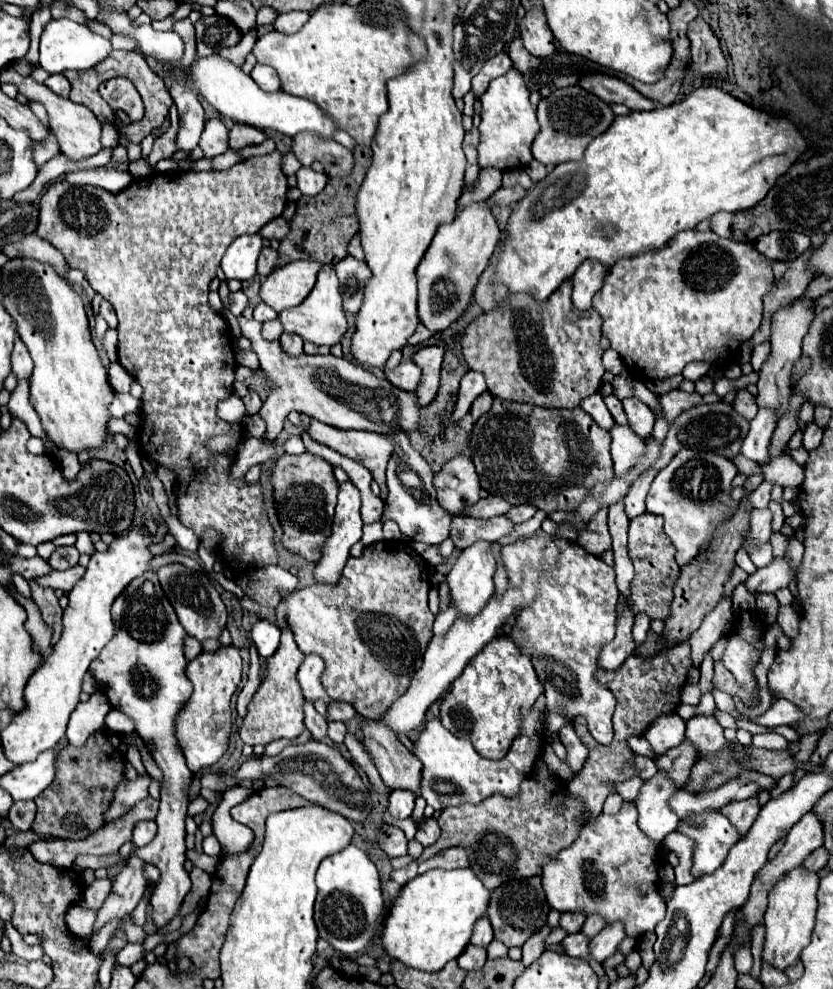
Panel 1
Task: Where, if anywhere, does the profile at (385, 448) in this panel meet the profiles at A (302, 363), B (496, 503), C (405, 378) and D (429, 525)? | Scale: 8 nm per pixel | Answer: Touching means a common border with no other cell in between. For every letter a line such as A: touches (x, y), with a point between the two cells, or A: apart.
A: touches (344, 429)
B: apart
C: apart
D: touches (387, 463)

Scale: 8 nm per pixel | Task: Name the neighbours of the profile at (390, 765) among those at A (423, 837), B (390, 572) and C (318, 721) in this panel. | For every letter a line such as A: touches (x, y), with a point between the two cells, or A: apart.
A: apart
B: touches (373, 718)
C: apart

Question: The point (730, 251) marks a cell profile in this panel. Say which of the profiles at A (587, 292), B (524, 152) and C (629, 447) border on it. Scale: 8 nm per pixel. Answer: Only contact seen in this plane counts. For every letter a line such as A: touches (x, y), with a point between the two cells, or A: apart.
A: touches (601, 287)
B: apart
C: apart

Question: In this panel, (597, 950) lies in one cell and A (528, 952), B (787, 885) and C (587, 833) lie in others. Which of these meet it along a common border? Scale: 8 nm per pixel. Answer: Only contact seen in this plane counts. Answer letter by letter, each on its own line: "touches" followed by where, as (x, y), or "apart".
A: apart
B: apart
C: touches (623, 925)

